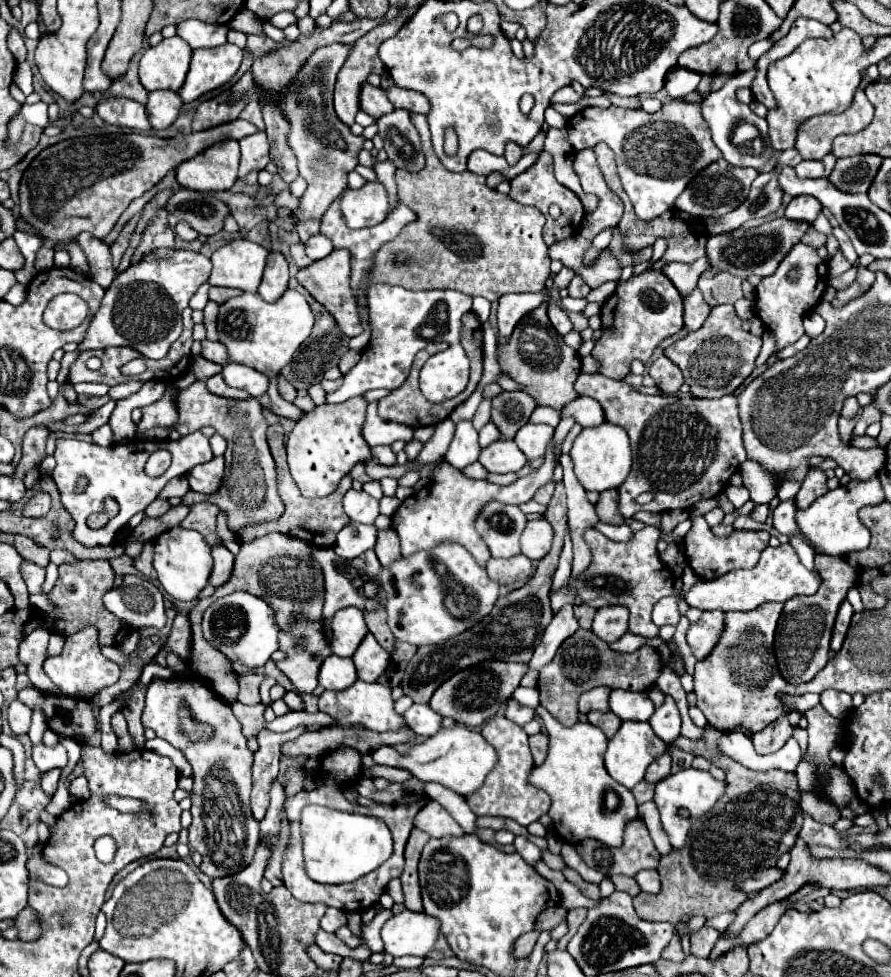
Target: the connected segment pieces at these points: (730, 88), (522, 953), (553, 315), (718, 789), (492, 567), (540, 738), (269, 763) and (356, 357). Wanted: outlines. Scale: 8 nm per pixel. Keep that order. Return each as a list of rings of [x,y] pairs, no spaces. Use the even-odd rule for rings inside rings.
[[[756,67],[754,69],[748,69],[748,71],[744,71],[744,73],[738,73],[738,75],[734,75],[720,91],[714,91],[714,93],[708,93],[708,97],[702,101],[702,115],[706,117],[706,123],[710,125],[710,129],[712,129],[712,139],[714,139],[714,143],[716,143],[716,147],[722,151],[722,155],[724,155],[724,159],[730,163],[730,165],[736,165],[736,167],[754,167],[754,169],[760,169],[768,159],[770,159],[770,155],[772,155],[772,145],[770,145],[770,137],[768,137],[768,125],[766,125],[766,121],[764,119],[760,119],[758,115],[754,115],[752,111],[750,111],[750,107],[748,105],[742,105],[742,103],[738,103],[736,101],[736,97],[734,97],[734,93],[736,93],[736,89],[738,87],[742,87],[742,85],[752,85],[752,81],[756,79]],[[740,121],[748,121],[748,123],[752,123],[752,125],[756,125],[758,127],[758,131],[762,133],[762,141],[764,141],[764,151],[760,153],[760,155],[746,155],[746,153],[742,153],[736,145],[732,145],[732,133],[734,133],[734,127],[740,123]]]
[[[532,931],[532,933],[522,935],[522,937],[516,941],[516,945],[514,945],[514,955],[516,955],[518,959],[526,959],[526,957],[532,953],[532,949],[534,949],[536,939],[538,939],[538,931]]]
[[[550,303],[548,305],[548,317],[550,317],[550,323],[554,325],[554,329],[560,333],[560,335],[566,335],[570,329],[572,329],[572,323],[566,315],[566,311],[562,307],[558,307],[556,303]]]
[[[682,769],[674,775],[668,775],[666,779],[662,779],[658,785],[656,785],[656,795],[654,795],[654,803],[658,805],[658,811],[660,811],[660,819],[662,819],[662,825],[664,825],[664,831],[668,833],[670,837],[670,843],[674,849],[682,849],[684,843],[688,841],[690,837],[690,829],[692,825],[702,817],[706,815],[716,803],[718,799],[724,795],[726,791],[726,781],[718,781],[714,779],[708,771],[698,771],[698,769]],[[684,807],[690,811],[690,817],[688,819],[680,819],[678,817],[678,809]]]
[[[516,555],[510,559],[490,559],[486,571],[500,585],[514,585],[518,581],[530,579],[532,561],[526,555]]]
[[[538,733],[538,735],[532,735],[530,737],[530,749],[532,749],[532,755],[534,755],[534,765],[540,767],[548,755],[548,737],[544,733]]]
[[[298,725],[288,733],[274,733],[274,731],[268,731],[268,729],[262,729],[262,733],[258,733],[258,751],[254,753],[254,767],[252,767],[254,787],[252,787],[252,799],[250,799],[252,813],[258,821],[266,813],[270,783],[278,775],[280,745],[284,741],[296,739],[304,731],[306,731],[306,725]]]
[[[350,349],[350,351],[340,359],[338,367],[340,367],[341,373],[346,375],[346,373],[348,373],[348,371],[358,363],[358,361],[360,361],[360,351],[352,351],[352,349]]]

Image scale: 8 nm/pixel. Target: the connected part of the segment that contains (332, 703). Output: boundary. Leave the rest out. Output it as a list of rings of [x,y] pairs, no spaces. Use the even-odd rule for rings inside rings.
[[[356,681],[344,691],[324,691],[318,699],[318,709],[328,713],[336,723],[328,727],[356,727],[362,725],[364,729],[384,733],[384,731],[400,731],[408,729],[406,719],[394,711],[394,699],[390,695],[390,687],[382,683],[364,683]]]

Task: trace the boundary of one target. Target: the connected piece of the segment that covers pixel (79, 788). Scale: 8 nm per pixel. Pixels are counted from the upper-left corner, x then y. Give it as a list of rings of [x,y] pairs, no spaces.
[[[76,777],[72,779],[68,791],[78,797],[78,799],[88,799],[90,797],[90,787],[88,787],[88,779],[86,777]]]

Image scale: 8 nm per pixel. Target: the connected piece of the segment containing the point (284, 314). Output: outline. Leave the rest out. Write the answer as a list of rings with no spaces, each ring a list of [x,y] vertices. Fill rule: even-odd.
[[[288,289],[284,297],[274,303],[266,303],[258,293],[242,293],[240,297],[234,297],[224,305],[220,305],[220,313],[218,313],[218,335],[228,349],[228,361],[240,363],[240,353],[242,353],[242,365],[266,373],[270,377],[270,387],[268,387],[268,395],[272,399],[270,411],[296,421],[302,419],[306,413],[294,407],[292,403],[282,401],[278,397],[276,385],[278,385],[280,369],[288,365],[296,349],[308,339],[312,327],[314,327],[314,313],[310,305],[306,303],[304,295],[292,289]]]

